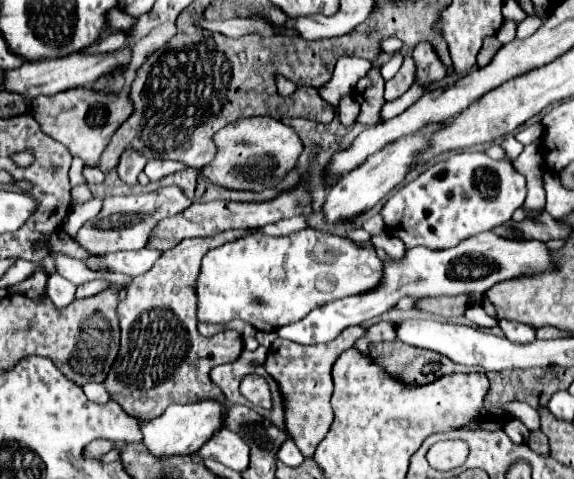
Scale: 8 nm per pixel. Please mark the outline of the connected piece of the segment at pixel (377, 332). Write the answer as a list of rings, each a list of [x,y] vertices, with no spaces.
[[[376,322],[368,328],[368,332],[354,344],[360,352],[368,354],[370,342],[384,342],[384,340],[396,340],[396,324],[394,322]]]

